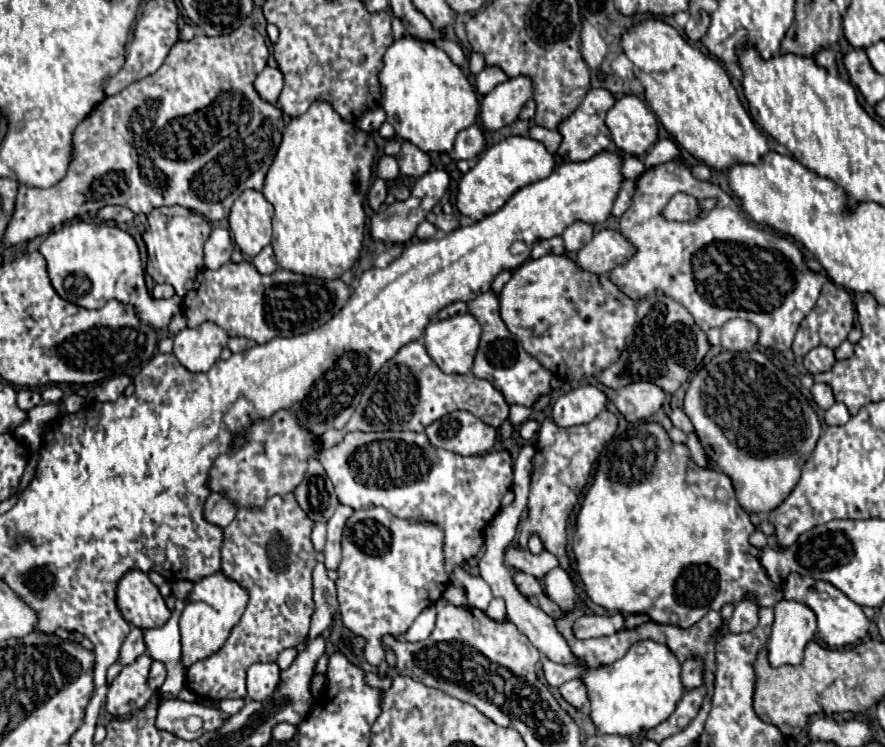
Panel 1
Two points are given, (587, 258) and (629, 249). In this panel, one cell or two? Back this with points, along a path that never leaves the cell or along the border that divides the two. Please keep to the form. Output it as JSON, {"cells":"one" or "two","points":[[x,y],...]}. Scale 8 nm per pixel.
{"cells":"one","points":[[602,242]]}

